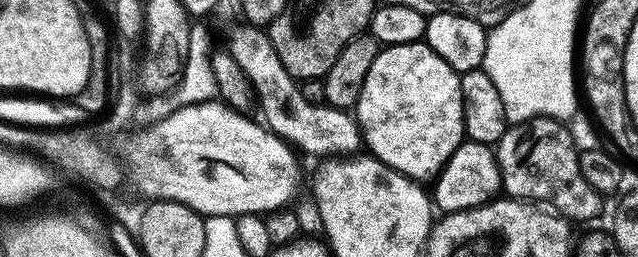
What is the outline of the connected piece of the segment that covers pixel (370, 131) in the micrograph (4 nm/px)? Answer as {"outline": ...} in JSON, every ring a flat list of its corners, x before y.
{"outline":[[424,42,382,47,367,70,355,119,364,147,388,168,410,180,432,181,466,139,460,75]]}

